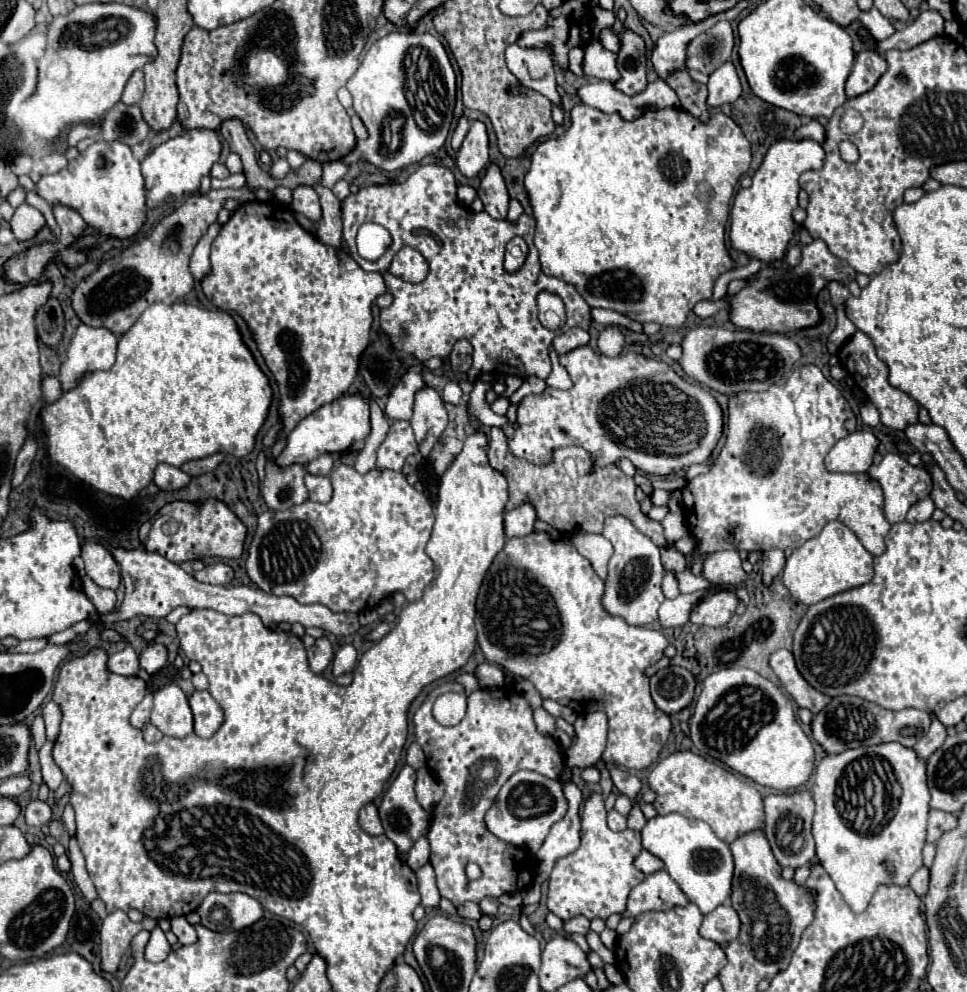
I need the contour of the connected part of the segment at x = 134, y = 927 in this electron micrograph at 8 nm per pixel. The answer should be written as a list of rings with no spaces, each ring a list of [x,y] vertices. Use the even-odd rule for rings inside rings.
[[[116,910],[104,918],[100,930],[100,968],[104,972],[114,974],[120,966],[124,952],[128,950],[134,934],[142,930],[152,931],[157,926],[157,921],[144,917],[141,922],[132,922],[126,912]]]

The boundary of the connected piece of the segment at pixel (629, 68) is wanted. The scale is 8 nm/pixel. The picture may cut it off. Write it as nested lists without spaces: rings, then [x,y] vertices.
[[[626,28],[620,36],[620,50],[616,52],[616,68],[620,78],[614,82],[614,88],[634,96],[646,88],[646,64],[648,64],[648,48],[644,38],[634,30]]]

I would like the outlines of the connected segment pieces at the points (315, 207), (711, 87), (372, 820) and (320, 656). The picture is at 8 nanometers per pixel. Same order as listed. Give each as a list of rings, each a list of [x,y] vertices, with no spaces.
[[[298,186],[292,190],[292,204],[290,208],[294,212],[304,214],[312,222],[320,218],[320,198],[312,186]]]
[[[726,62],[718,70],[714,70],[710,74],[710,80],[706,86],[708,86],[708,100],[706,102],[710,108],[732,104],[732,102],[736,102],[736,98],[742,92],[742,86],[740,86],[740,80],[736,76],[732,62]]]
[[[372,802],[366,804],[366,806],[360,810],[360,826],[362,826],[368,834],[372,834],[372,836],[378,836],[378,834],[384,832],[384,828],[382,828],[382,824],[380,824],[378,808],[376,808]]]
[[[318,638],[316,644],[312,648],[308,648],[308,662],[310,662],[310,668],[316,672],[316,674],[322,674],[322,670],[330,664],[334,656],[334,650],[332,650],[332,644],[328,642],[328,638]]]

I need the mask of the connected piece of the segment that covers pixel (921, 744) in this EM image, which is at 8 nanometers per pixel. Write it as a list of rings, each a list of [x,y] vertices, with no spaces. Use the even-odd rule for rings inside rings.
[[[930,712],[930,720],[932,720],[932,726],[930,730],[916,742],[914,750],[918,752],[920,758],[928,758],[934,750],[938,750],[938,746],[942,746],[942,742],[946,740],[946,726],[936,718],[934,712]]]

